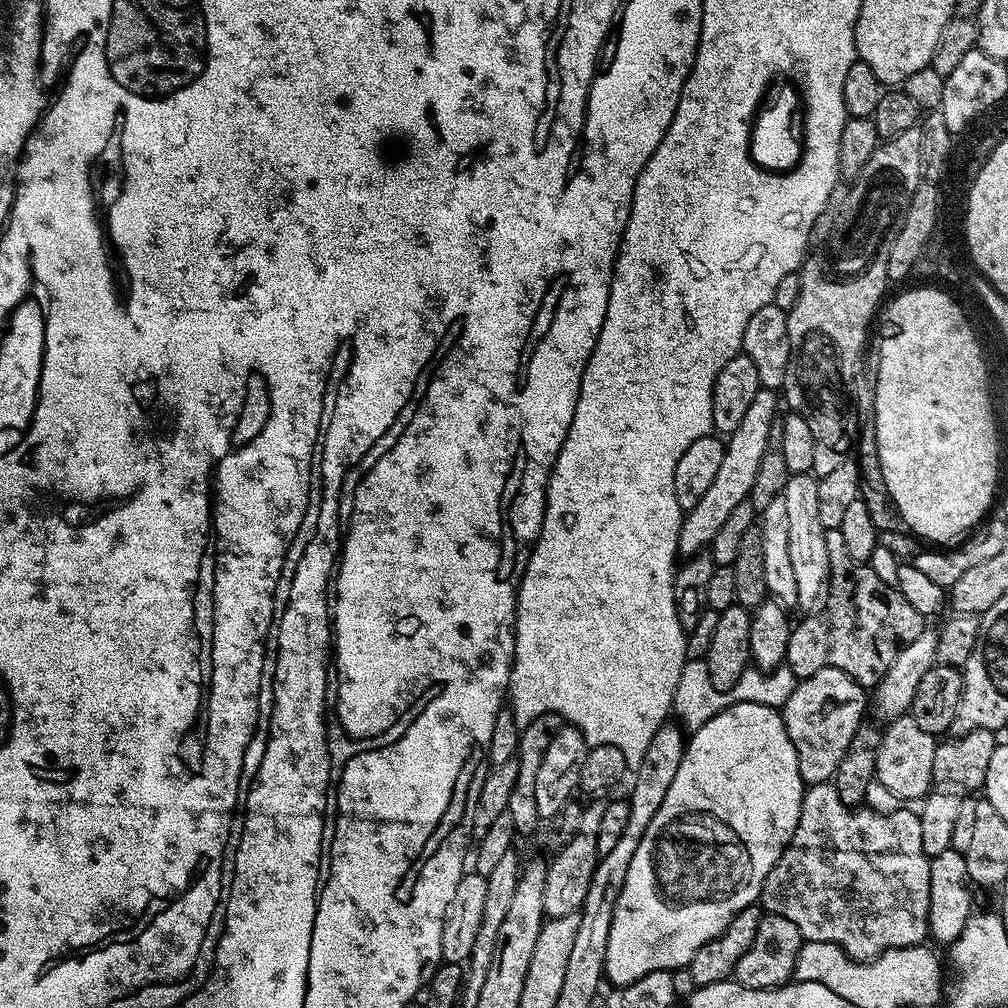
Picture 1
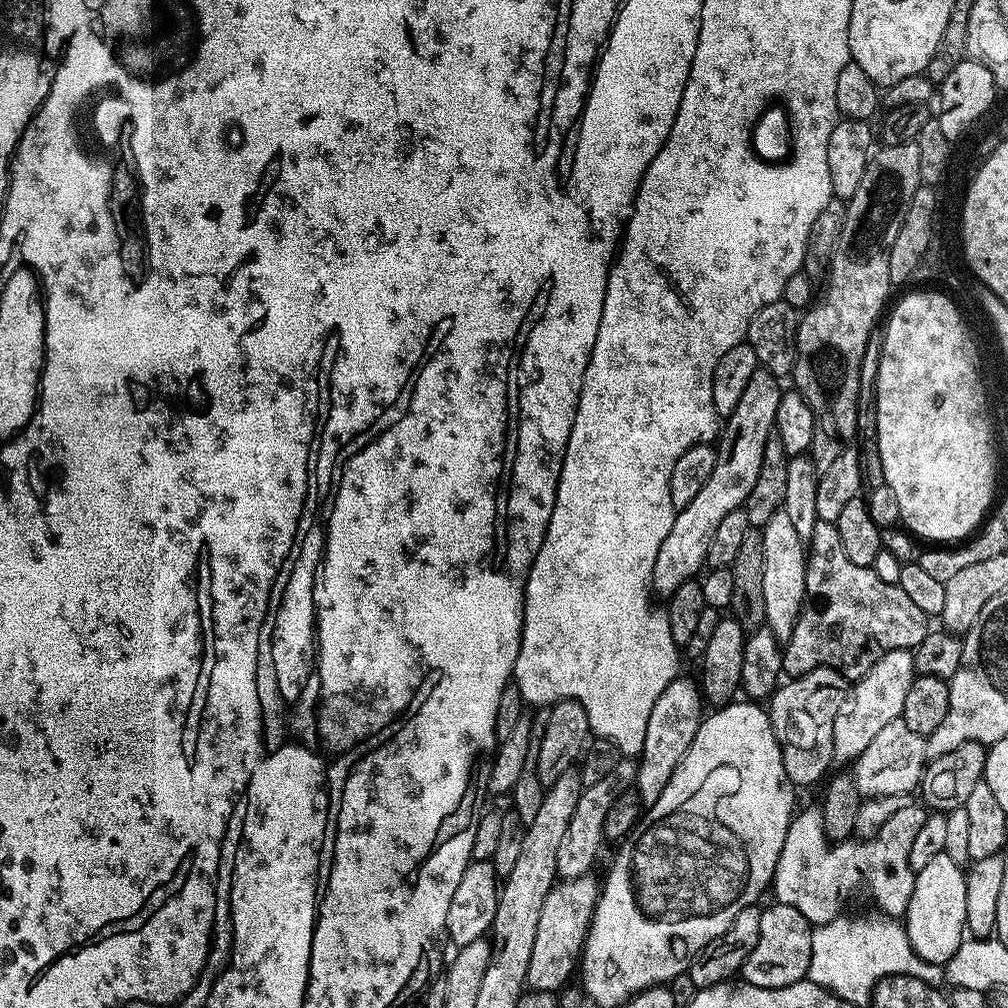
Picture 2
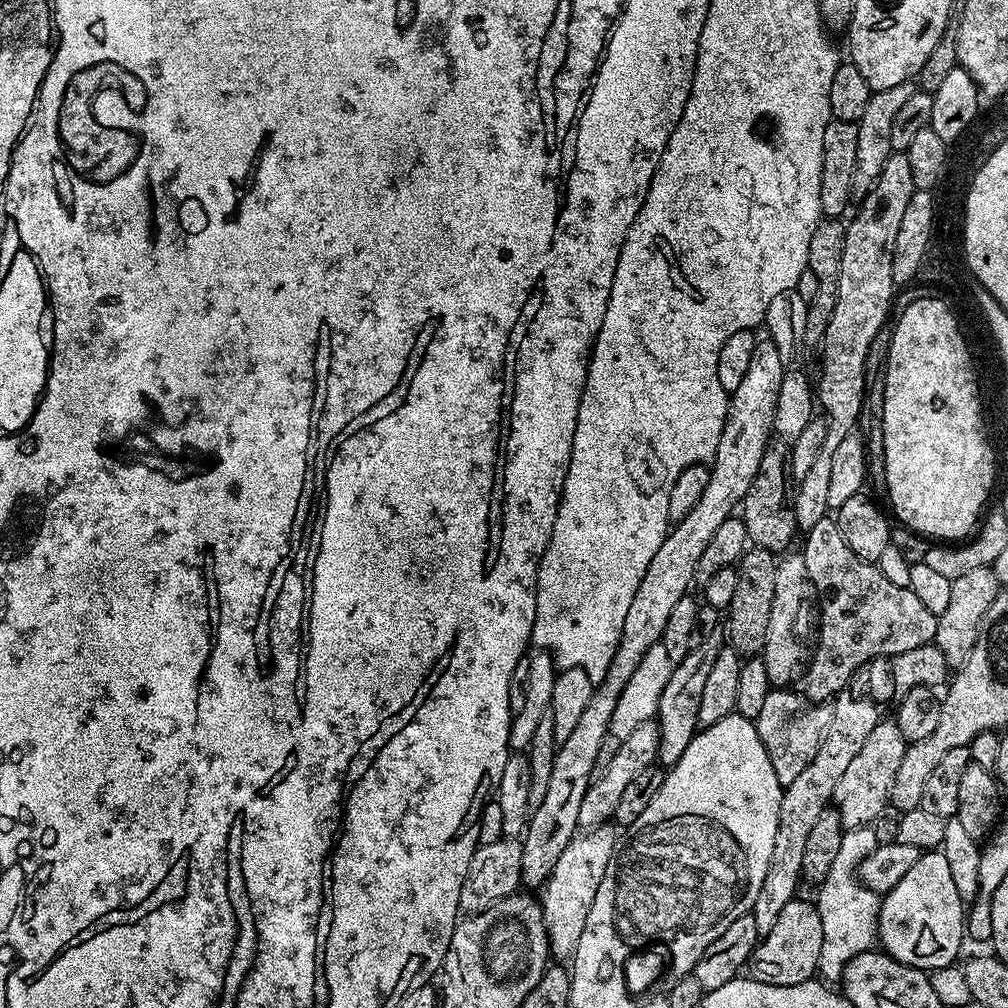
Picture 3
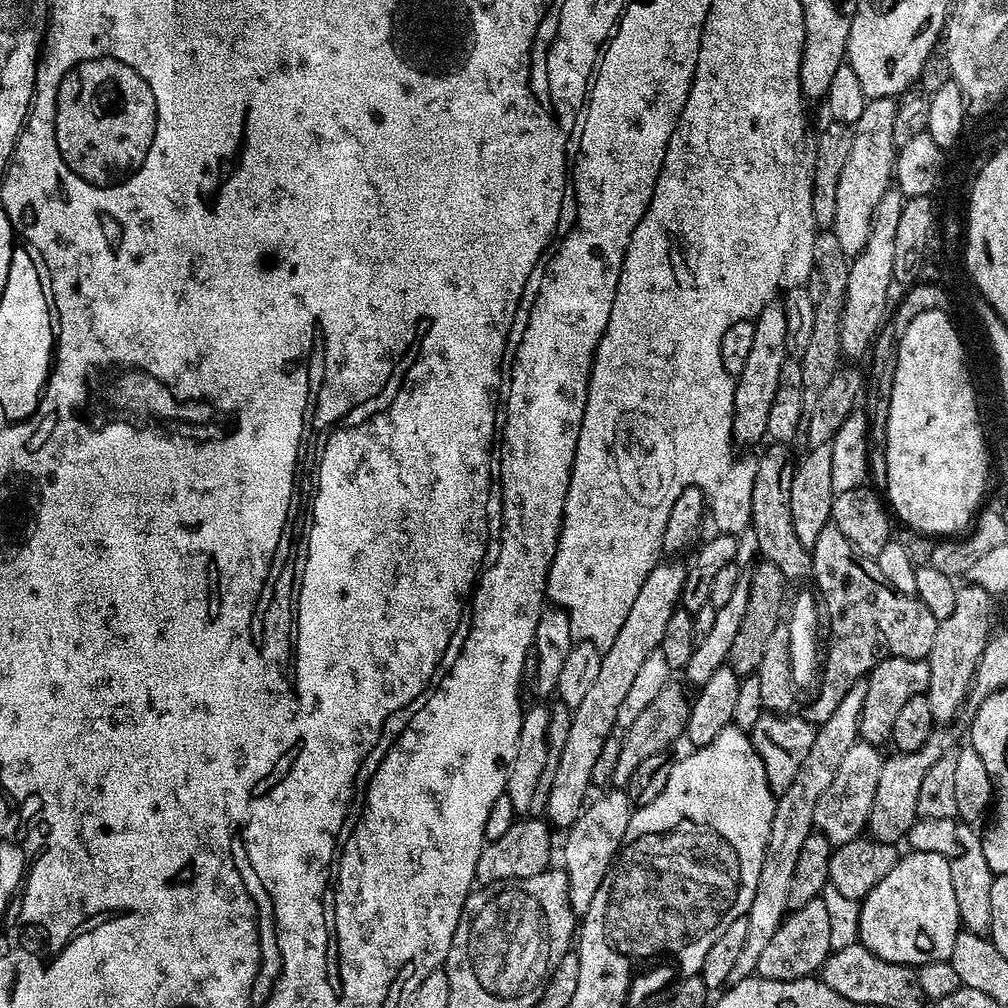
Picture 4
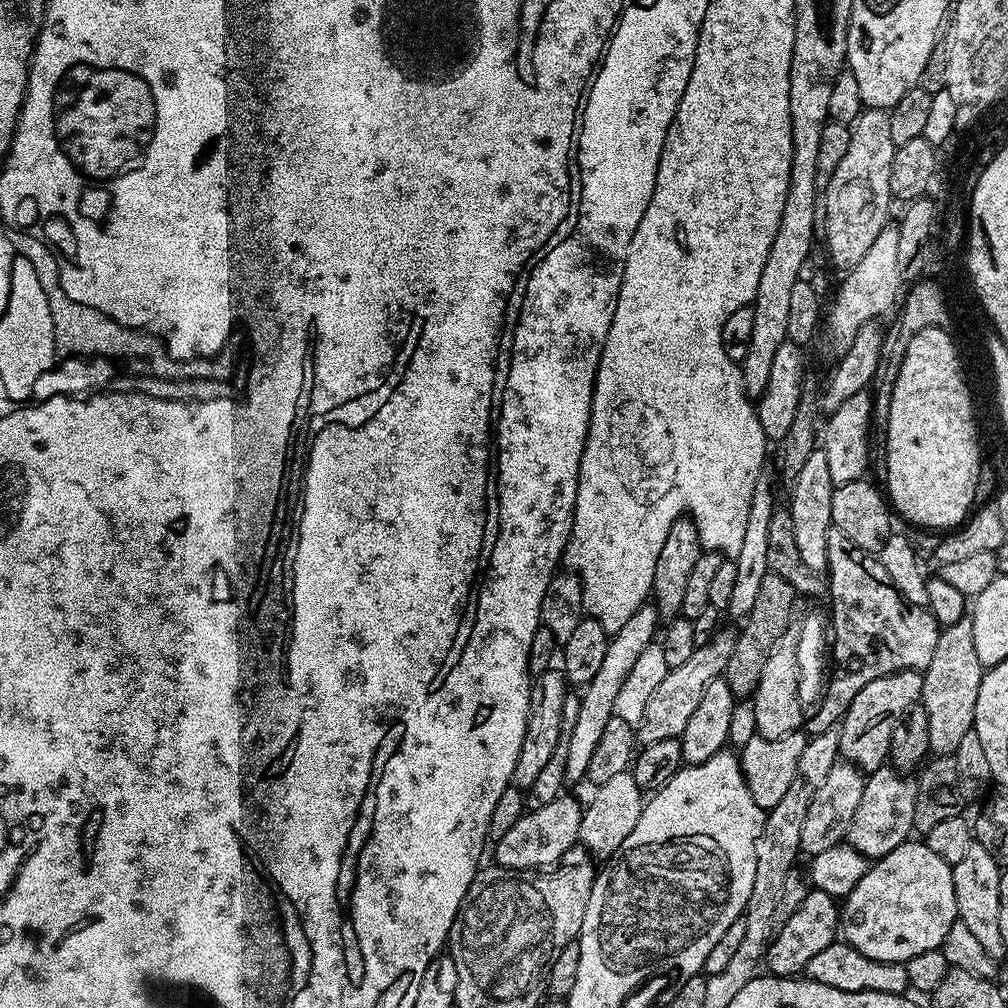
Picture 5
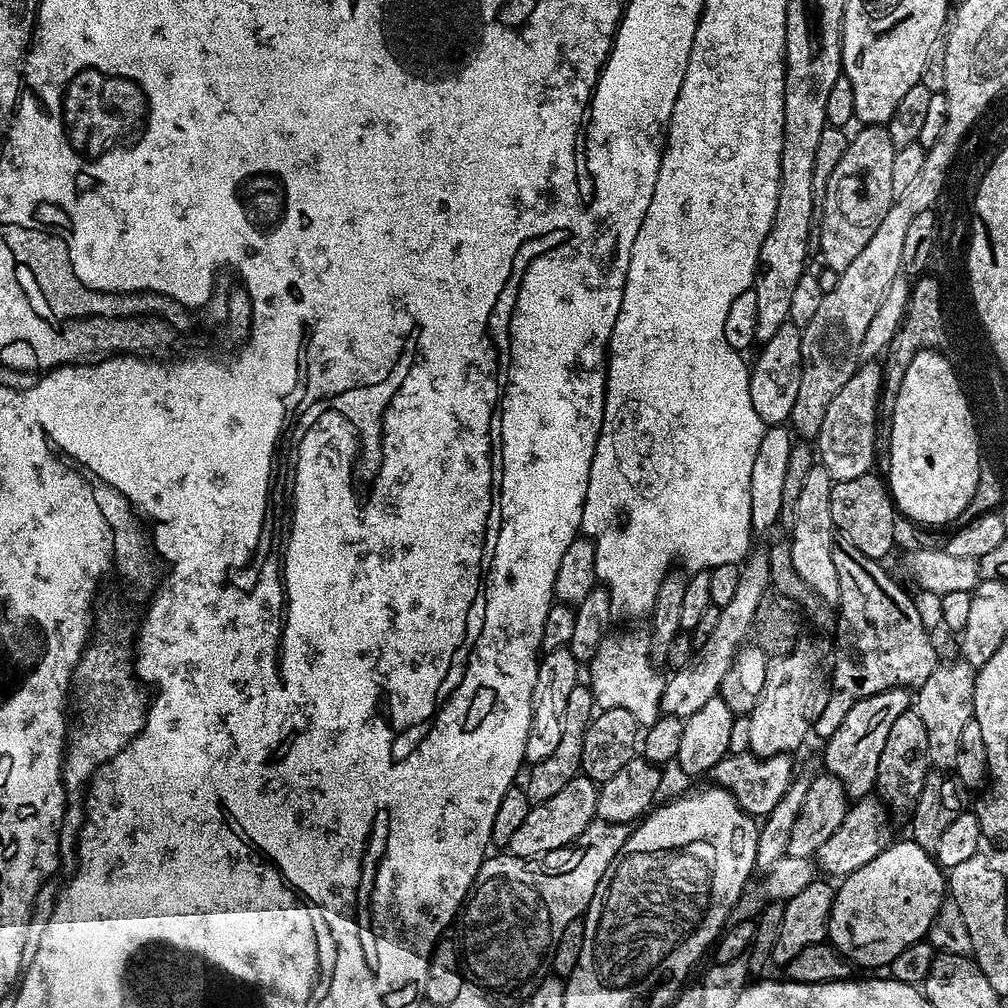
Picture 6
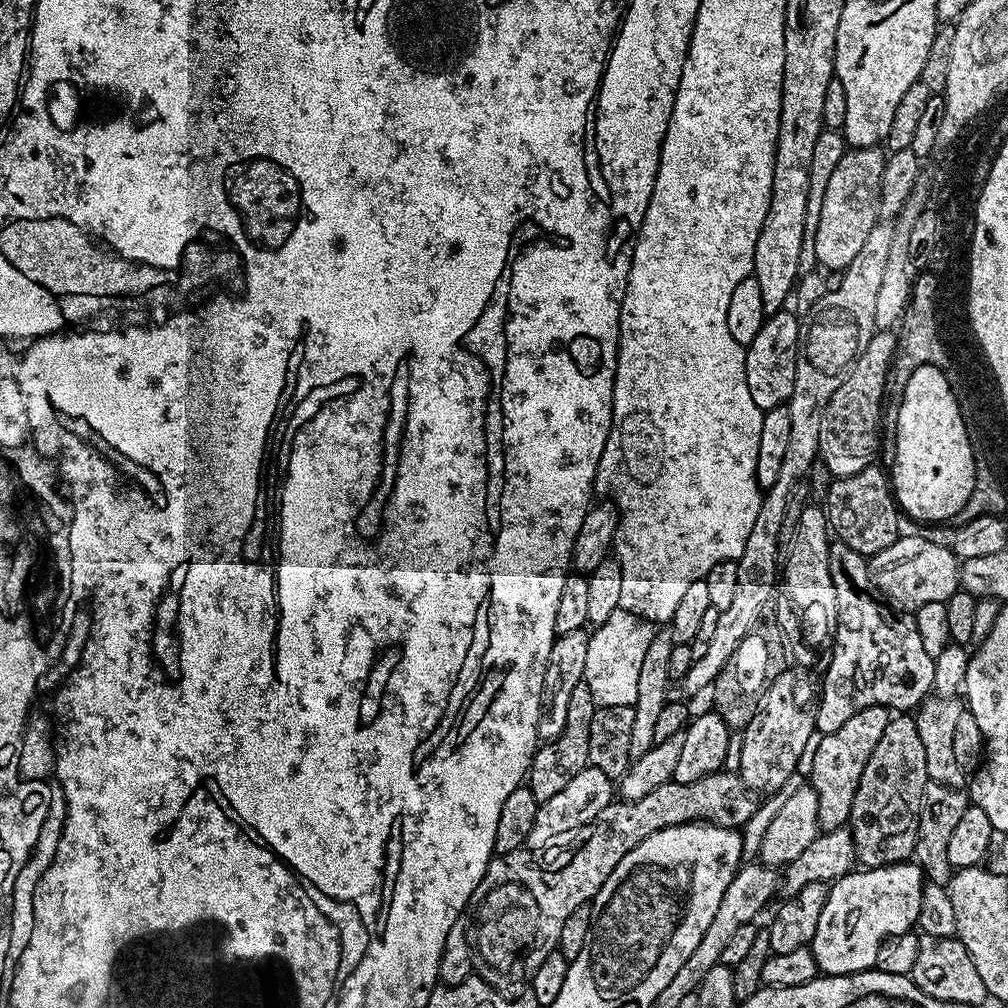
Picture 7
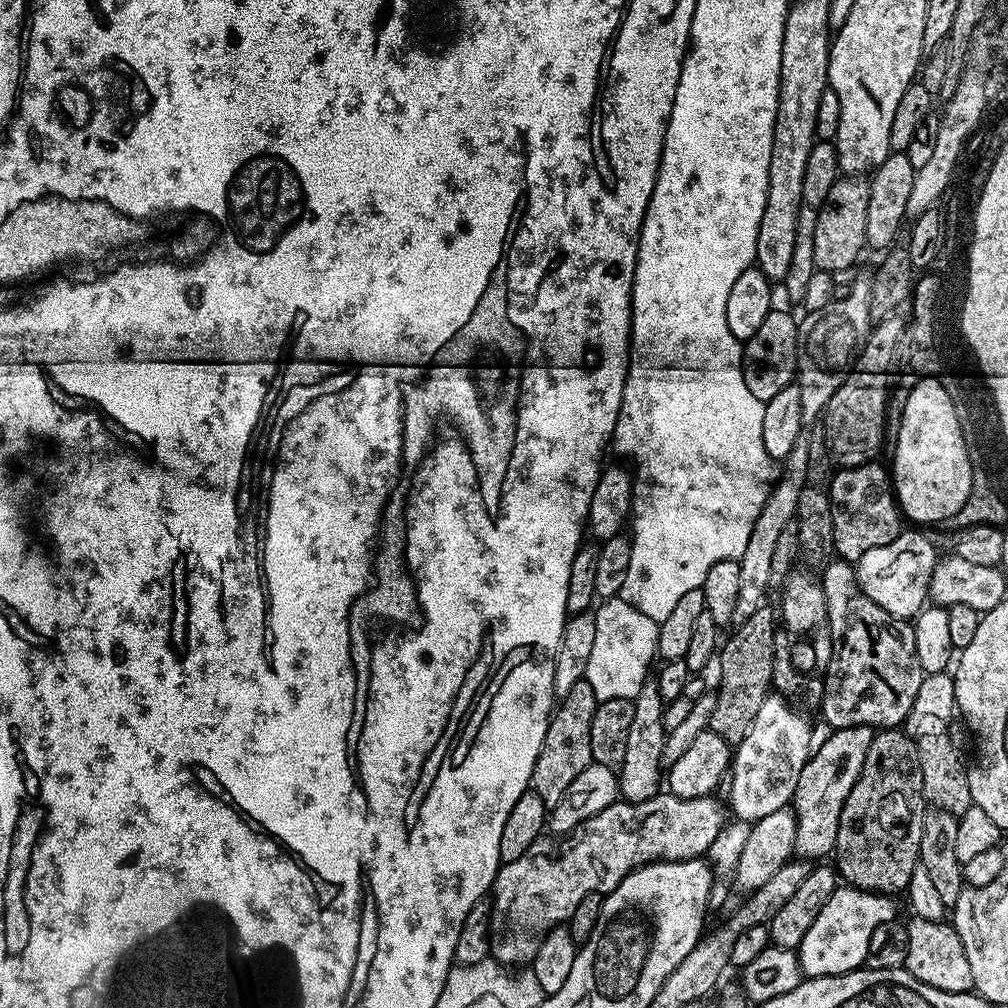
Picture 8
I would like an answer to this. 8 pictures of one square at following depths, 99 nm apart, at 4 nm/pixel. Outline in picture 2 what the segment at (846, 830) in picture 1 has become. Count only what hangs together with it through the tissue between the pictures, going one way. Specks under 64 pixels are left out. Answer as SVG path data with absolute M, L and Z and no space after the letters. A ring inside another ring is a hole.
M911 802L890 815L874 838L860 843L854 840L841 841L831 847L833 850L816 856L807 853L808 848L816 844L815 834L808 832L807 826L800 822L793 824L788 828L784 849L776 863L773 897L781 904L793 906L815 926L839 917L842 894L854 891L864 879L867 888L876 897L878 908L889 917L901 917L908 908L916 881L915 873L907 870L908 855L912 852L914 838L918 838L918 830L922 830L929 815L927 807Z

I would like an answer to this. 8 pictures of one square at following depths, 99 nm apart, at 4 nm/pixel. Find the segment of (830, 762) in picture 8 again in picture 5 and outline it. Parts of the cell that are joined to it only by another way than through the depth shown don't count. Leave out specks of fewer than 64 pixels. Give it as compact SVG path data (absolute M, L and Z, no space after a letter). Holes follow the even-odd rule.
M911 668L882 678L874 678L854 694L848 712L840 721L840 754L849 764L855 764L867 774L889 763L890 738L894 738L894 726L919 701L924 685L923 671Z

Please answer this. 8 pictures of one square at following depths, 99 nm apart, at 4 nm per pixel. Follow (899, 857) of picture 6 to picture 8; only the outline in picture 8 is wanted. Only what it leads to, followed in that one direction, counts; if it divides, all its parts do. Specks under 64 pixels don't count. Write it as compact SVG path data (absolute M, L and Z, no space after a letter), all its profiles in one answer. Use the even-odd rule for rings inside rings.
M840 886L818 910L814 926L806 930L798 955L800 970L805 977L841 976L861 967L867 961L870 950L870 934L878 930L880 924L891 924L897 919L896 904L891 895L879 892L864 892L860 888Z

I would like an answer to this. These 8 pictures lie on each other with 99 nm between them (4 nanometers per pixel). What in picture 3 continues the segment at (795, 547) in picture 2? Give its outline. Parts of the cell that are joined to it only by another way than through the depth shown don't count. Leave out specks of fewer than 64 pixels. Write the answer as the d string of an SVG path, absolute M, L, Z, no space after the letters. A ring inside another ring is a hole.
M796 550L781 555L776 561L774 603L770 606L770 623L766 626L766 642L762 653L762 658L766 662L766 676L770 678L773 689L787 689L795 685L801 675L806 652L804 656L804 644L800 641L799 634L796 633L796 627L800 624L800 611L804 608L804 596L811 597L813 592L803 555Z

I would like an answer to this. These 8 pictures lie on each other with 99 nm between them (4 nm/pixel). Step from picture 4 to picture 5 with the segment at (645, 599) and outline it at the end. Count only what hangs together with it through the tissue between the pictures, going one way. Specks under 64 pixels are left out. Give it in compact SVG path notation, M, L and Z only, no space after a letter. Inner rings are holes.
M645 602L635 614L627 621L622 630L618 630L609 639L606 658L602 658L602 667L598 674L588 684L583 685L579 693L580 705L578 706L578 719L574 722L574 730L570 733L570 746L566 746L566 781L583 781L587 774L587 767L594 750L601 741L605 732L606 722L610 721L616 711L618 702L618 690L626 682L630 670L634 670L634 662L642 658L642 650L646 650L654 643L658 636L658 629L662 621L656 613L656 606L651 602ZM657 627L657 630L656 630Z

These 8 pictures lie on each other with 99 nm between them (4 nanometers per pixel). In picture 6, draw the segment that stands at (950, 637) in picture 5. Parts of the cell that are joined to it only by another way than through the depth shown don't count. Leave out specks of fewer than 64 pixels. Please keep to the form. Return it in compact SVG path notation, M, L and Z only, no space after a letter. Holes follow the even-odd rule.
M952 658L947 662L937 663L934 674L930 674L930 678L926 678L926 682L915 689L914 711L926 726L928 762L933 769L955 769L958 762L958 738L962 738L966 722L974 718L972 711L976 673L977 669L972 668L970 662L962 658Z

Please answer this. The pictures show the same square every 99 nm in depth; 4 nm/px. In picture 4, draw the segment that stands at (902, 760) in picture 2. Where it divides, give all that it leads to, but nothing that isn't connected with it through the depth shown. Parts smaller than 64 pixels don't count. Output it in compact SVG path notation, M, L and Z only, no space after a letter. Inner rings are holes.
M857 739L856 744L846 750L838 765L838 774L834 774L834 782L826 786L822 798L818 798L818 806L814 806L815 831L823 834L833 846L859 840L867 829L870 806L874 806L874 790L878 790L883 761L881 749L862 739Z

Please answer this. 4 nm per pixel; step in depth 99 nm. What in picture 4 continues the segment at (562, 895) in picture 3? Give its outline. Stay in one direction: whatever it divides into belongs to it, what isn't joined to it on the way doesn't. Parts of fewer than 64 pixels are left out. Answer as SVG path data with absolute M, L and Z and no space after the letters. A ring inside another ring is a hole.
M605 791L605 796L598 797L596 801L593 799L565 835L568 837L564 840L562 870L568 875L568 905L576 914L588 911L594 894L598 894L598 886L602 886L608 877L608 870L624 843L626 826L630 826L634 806L628 800L627 791L610 791Z

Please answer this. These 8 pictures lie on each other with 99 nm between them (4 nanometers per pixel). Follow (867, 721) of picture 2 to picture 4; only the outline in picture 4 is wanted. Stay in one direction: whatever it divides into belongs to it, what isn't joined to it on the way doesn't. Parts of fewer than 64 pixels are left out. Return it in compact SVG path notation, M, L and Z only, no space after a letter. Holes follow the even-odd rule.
M861 682L846 690L846 698L838 702L838 710L834 710L834 714L830 714L830 718L826 718L826 722L817 727L814 746L810 746L810 754L806 754L794 782L790 782L790 787L776 801L774 818L770 822L770 838L764 851L762 870L758 874L758 890L754 890L754 902L750 902L747 915L746 943L738 953L734 967L730 969L729 985L742 982L755 973L758 957L770 943L770 938L774 938L778 926L789 913L790 878L794 874L794 865L798 863L802 842L806 842L808 835L814 831L814 806L818 806L818 798L822 798L826 786L834 782L834 774L838 774L838 765L841 764L846 750L850 750L850 746L857 742L860 734L860 712L864 709L867 689L867 683Z

